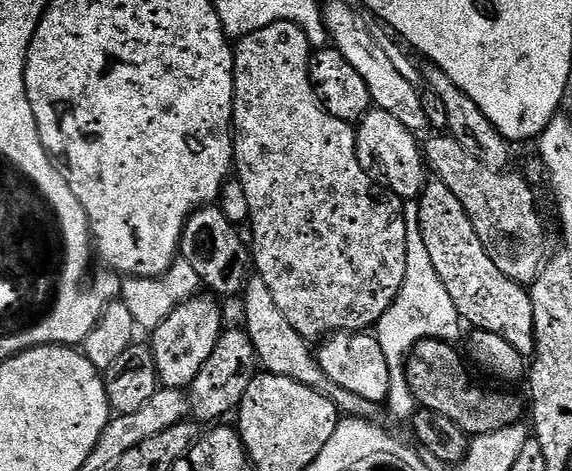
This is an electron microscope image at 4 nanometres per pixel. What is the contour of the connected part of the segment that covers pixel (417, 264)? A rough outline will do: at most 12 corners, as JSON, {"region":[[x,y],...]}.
{"region":[[405,205],[406,273],[378,319],[388,408],[413,417],[406,361],[421,340],[457,341],[464,321]]}

